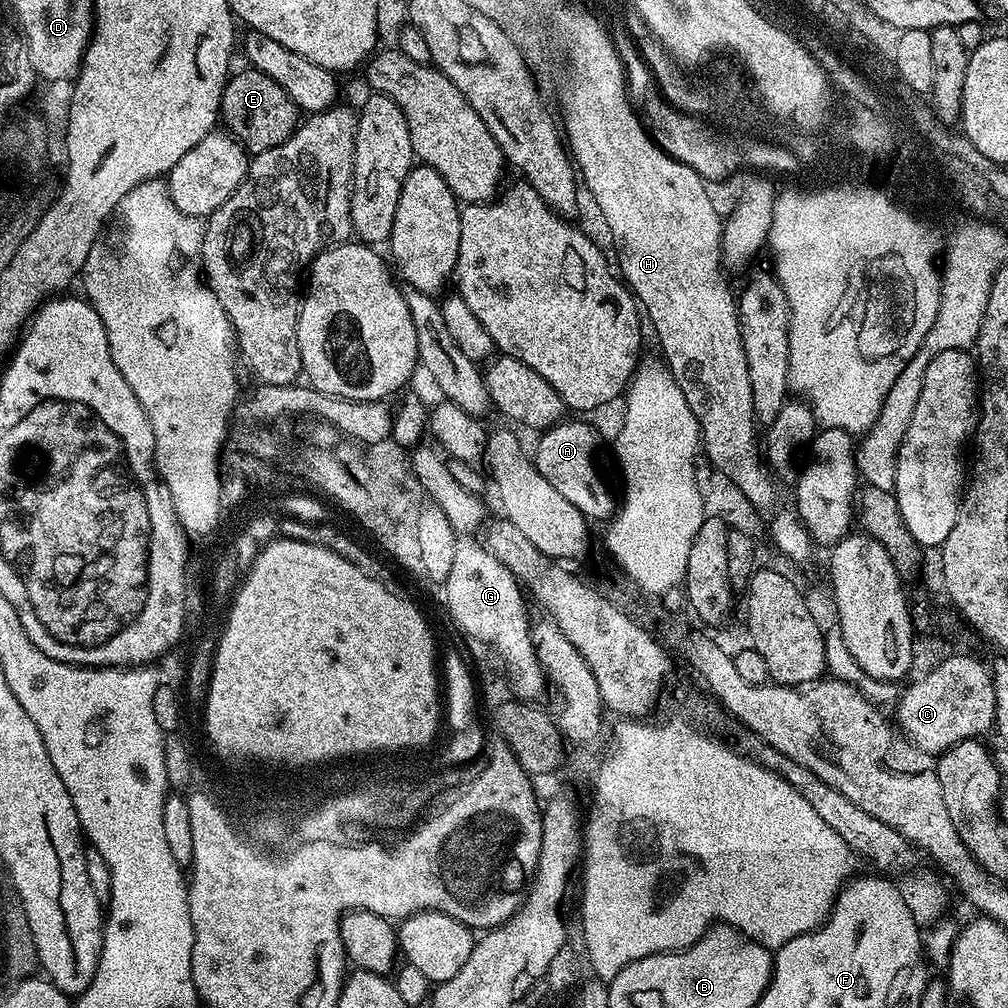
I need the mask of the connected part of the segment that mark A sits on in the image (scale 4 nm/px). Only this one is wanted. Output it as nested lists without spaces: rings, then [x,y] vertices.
[[[583,418],[572,419],[576,420],[565,419],[553,428],[545,428],[539,433],[540,441],[536,444],[536,452],[534,451],[534,463],[542,478],[546,478],[546,482],[550,482],[554,490],[564,495],[566,502],[578,506],[585,518],[604,522],[613,515],[614,504],[612,508],[612,492],[608,489],[603,474],[596,469],[596,451],[602,445],[602,439],[594,426]]]

